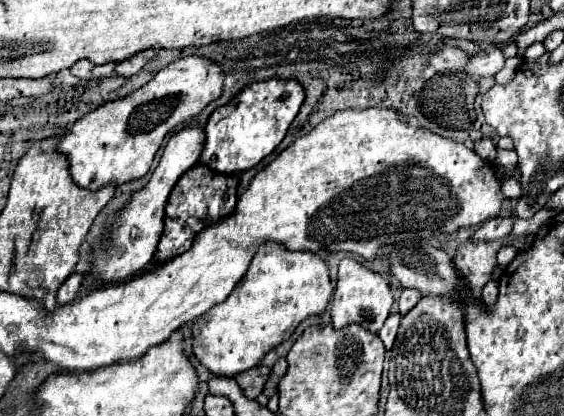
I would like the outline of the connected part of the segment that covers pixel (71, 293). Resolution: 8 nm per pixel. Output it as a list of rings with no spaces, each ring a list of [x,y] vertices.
[[[73,272],[68,279],[62,283],[62,287],[60,287],[58,295],[56,295],[56,299],[58,299],[60,305],[66,305],[66,303],[74,301],[78,295],[78,291],[80,291],[82,279],[84,279],[82,273]]]

